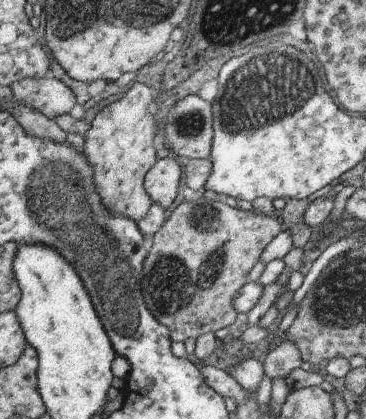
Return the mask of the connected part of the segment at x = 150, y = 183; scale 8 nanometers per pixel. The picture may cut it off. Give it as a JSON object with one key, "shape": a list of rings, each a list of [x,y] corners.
{"shape":[[[173,155],[157,160],[147,171],[144,178],[145,192],[153,203],[167,210],[177,194],[181,184],[181,168]]]}

